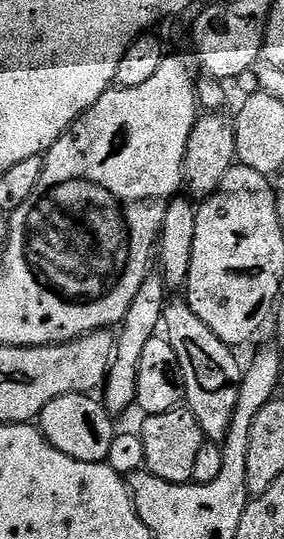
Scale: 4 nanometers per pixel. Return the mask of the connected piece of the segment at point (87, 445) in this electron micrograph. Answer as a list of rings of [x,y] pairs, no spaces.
[[[70,393],[61,395],[61,399],[53,399],[53,403],[45,403],[37,418],[37,427],[61,455],[81,459],[81,463],[97,463],[106,462],[109,447],[113,447],[117,426],[111,421],[114,421],[112,414],[107,412],[102,400],[85,393]]]

